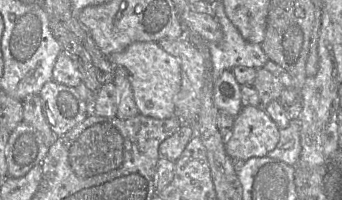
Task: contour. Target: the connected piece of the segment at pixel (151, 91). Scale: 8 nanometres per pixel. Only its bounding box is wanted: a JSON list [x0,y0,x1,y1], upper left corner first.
[109,41,181,119]

